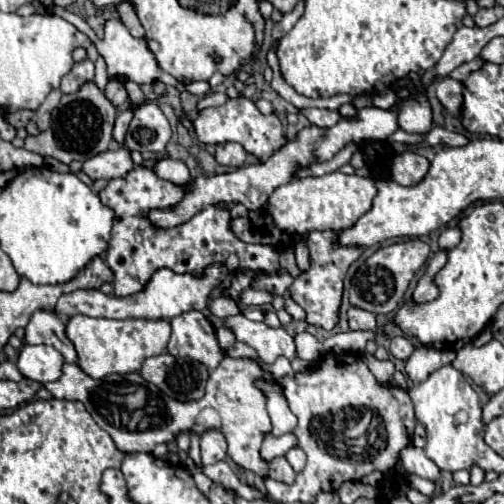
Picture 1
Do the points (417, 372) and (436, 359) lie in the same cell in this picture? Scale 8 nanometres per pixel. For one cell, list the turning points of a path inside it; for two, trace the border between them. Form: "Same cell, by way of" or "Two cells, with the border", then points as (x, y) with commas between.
Same cell, by way of (426, 365)

